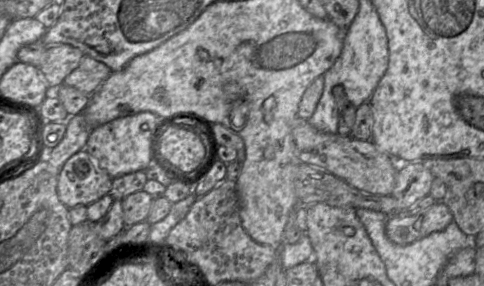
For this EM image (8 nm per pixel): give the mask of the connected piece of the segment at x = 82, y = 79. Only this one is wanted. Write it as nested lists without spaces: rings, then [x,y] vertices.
[[[84,56],[76,69],[63,81],[64,85],[74,87],[91,96],[109,77],[110,68],[89,56]]]

